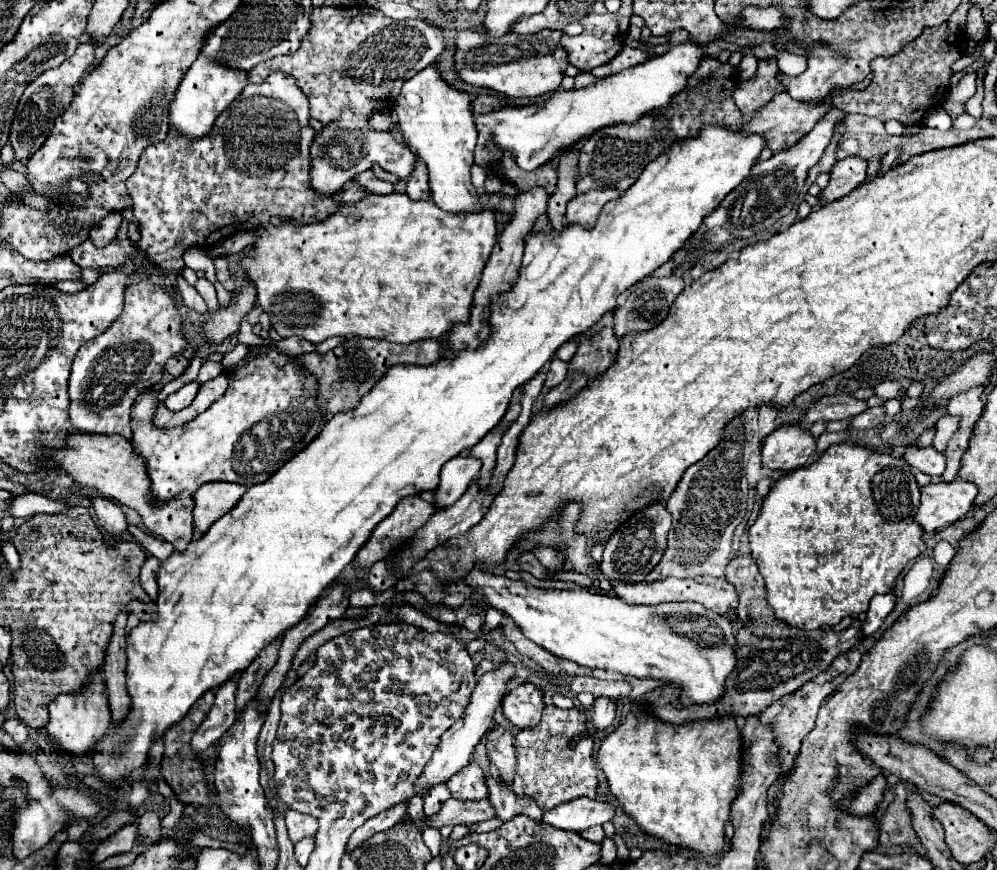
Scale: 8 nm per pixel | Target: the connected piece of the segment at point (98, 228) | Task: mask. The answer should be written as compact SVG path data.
M121 214L103 218L99 224L95 224L95 228L91 228L91 232L89 232L89 240L91 240L97 248L107 246L109 242L115 240L115 234L117 234L117 230L119 230L121 220L123 220Z

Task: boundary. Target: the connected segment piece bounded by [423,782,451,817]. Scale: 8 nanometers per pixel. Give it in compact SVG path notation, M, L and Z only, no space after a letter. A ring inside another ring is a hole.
M441 782L441 784L435 784L431 786L431 790L427 792L427 796L423 798L425 800L425 814L432 817L441 810L443 802L451 796L451 792L447 790L447 782Z

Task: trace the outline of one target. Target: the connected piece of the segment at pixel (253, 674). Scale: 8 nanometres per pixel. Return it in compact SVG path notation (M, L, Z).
M281 636L275 638L273 642L269 642L263 652L251 662L251 666L241 674L239 678L239 690L237 690L237 712L239 708L243 708L243 704L247 704L247 700L251 700L251 696L255 696L255 692L259 690L259 684L263 682L265 674L273 668L275 660L277 660L277 652L281 646Z

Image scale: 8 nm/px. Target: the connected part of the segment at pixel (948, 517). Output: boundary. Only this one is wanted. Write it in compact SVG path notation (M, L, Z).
M961 478L953 482L931 482L921 488L921 504L915 520L927 530L941 530L961 520L973 506L977 486Z

